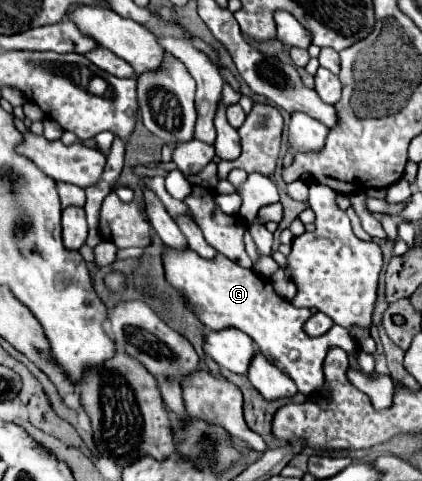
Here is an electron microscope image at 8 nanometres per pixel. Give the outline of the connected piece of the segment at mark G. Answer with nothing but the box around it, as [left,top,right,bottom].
[163,249,359,397]

